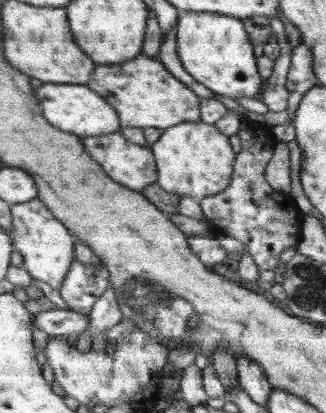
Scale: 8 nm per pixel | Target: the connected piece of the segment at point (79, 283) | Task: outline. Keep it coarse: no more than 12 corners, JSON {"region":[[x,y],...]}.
{"region":[[74,260],[60,296],[88,315],[109,290],[104,264]]}

